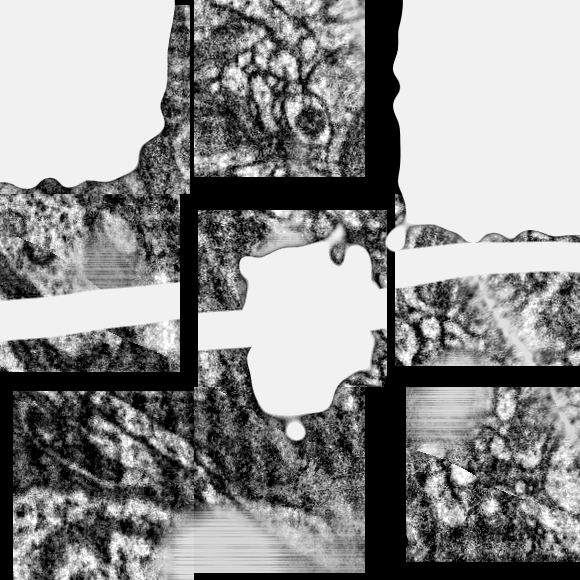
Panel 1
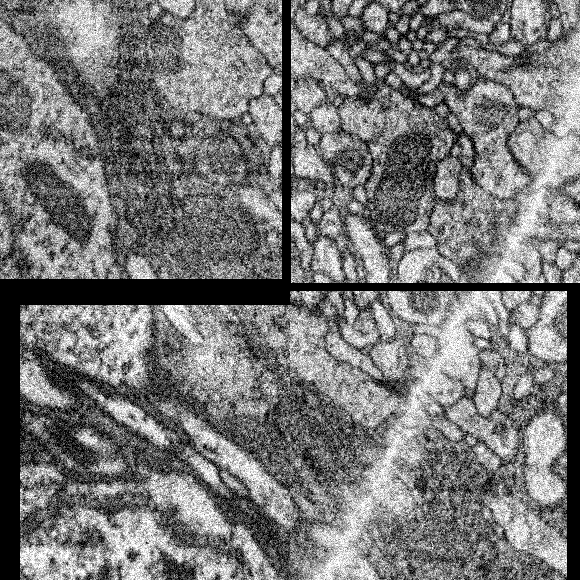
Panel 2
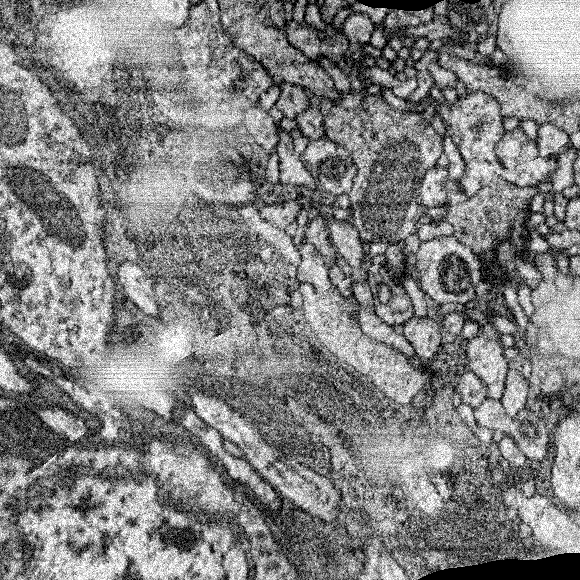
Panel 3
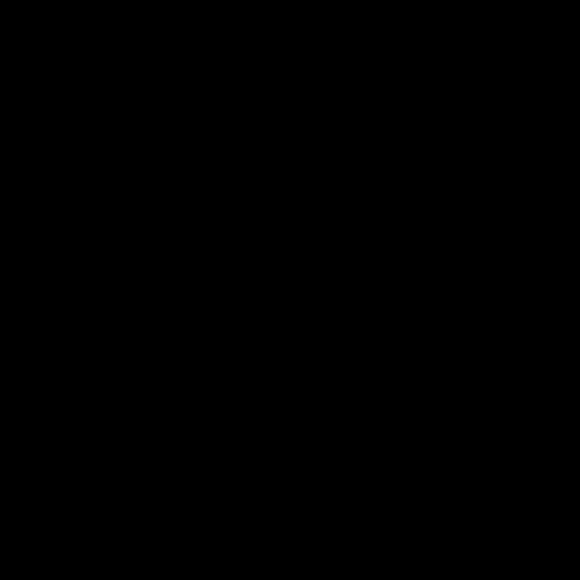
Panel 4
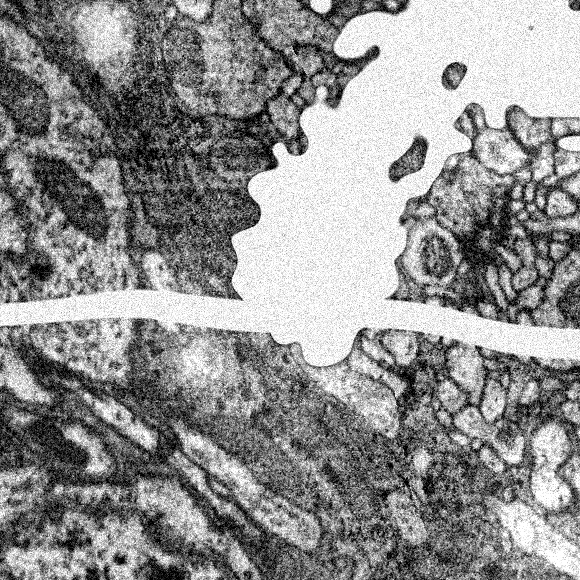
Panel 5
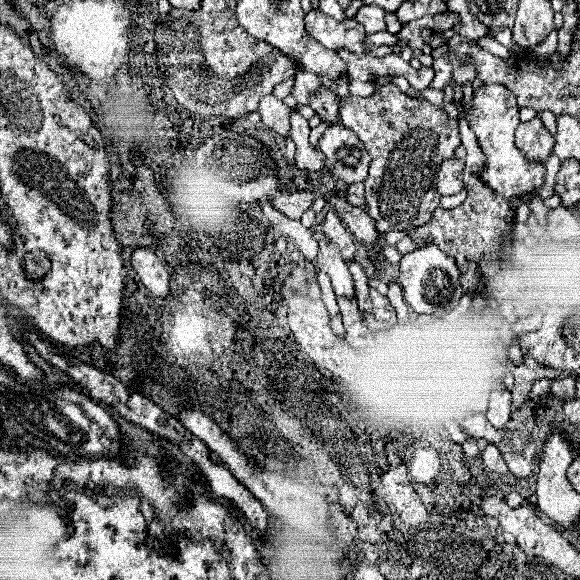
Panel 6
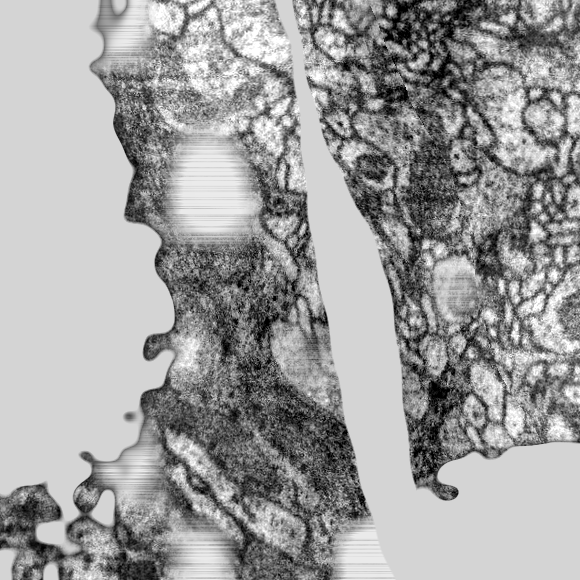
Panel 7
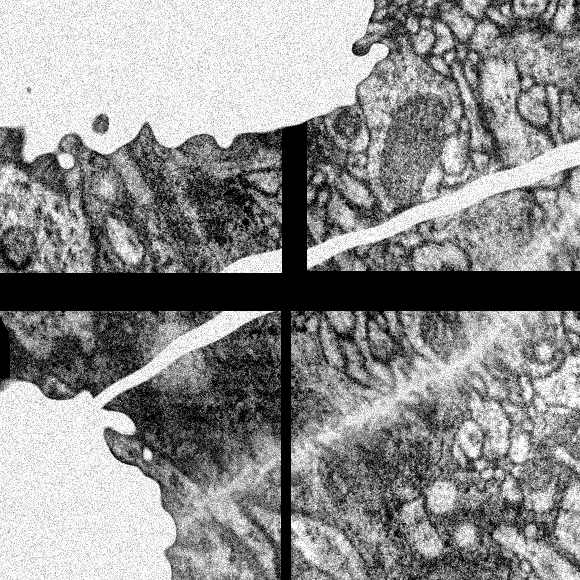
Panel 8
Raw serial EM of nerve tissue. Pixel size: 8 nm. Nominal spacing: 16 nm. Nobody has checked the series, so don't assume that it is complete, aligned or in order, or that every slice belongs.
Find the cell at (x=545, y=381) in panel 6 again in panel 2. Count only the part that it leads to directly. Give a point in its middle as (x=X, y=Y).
(x=523, y=390)

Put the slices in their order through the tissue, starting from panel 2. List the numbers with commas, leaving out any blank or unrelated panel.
2, 5, 3, 7, 6, 1, 8

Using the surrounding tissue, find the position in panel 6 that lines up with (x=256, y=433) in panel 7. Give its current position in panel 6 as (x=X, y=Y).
(x=275, y=409)

